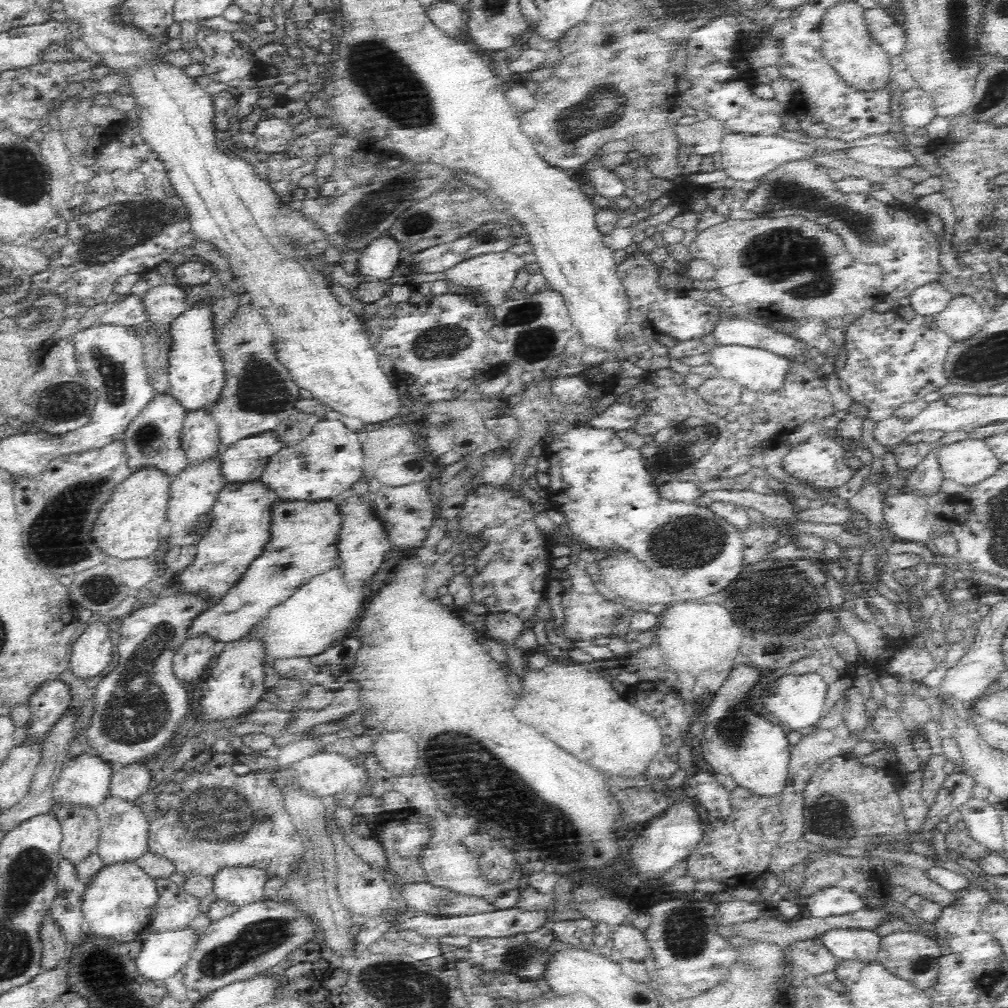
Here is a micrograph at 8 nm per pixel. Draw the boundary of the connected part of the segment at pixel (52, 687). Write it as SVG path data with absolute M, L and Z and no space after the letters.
M52 680L40 686L31 696L28 707L23 713L28 726L27 740L43 745L58 724L58 720L67 713L70 703L69 686L61 680Z

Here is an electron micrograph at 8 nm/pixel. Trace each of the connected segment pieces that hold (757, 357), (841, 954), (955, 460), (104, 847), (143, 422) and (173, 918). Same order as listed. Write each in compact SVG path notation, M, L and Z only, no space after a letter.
M712 344L708 353L710 354L710 366L718 371L718 376L731 379L744 386L748 396L758 392L772 392L780 390L784 384L784 377L788 374L791 359L777 356L761 348L752 348L744 345L716 345Z
M833 928L822 936L822 942L839 960L874 963L880 948L883 931L862 928Z
M981 434L948 444L948 447L938 450L937 459L946 480L954 480L966 487L992 476L1000 464Z
M108 796L102 802L102 806L96 808L96 812L101 824L101 836L95 852L100 857L100 863L104 864L104 867L135 864L136 860L143 858L149 852L149 824L140 808L134 806L132 802Z
M170 394L156 395L127 427L121 442L125 446L126 463L130 474L136 474L144 468L153 468L165 474L170 481L176 480L180 472L190 465L181 445L181 431L187 412Z
M169 878L156 879L159 904L155 908L154 927L185 927L201 912L200 898L187 894Z

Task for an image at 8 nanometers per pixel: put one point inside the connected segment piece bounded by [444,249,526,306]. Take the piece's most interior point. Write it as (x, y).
(492, 275)

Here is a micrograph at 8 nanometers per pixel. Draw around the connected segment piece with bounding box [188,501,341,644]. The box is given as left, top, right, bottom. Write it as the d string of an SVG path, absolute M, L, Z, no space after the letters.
M338 501L322 503L280 503L273 504L270 540L220 600L198 616L188 637L210 634L220 643L230 643L251 634L251 628L258 624L272 608L282 604L296 589L307 583L318 573L327 571L338 563L334 549L339 541L341 516Z

